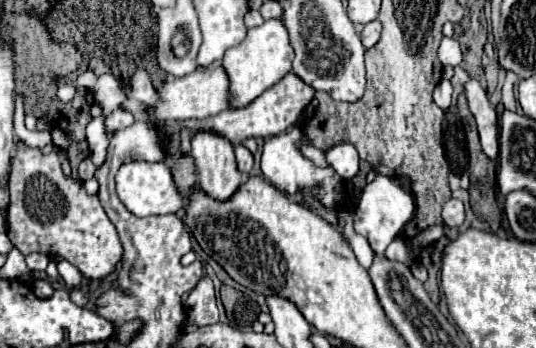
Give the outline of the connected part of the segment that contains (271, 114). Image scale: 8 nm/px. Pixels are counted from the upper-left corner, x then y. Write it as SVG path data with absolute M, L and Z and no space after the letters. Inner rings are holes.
M288 73L284 75L274 87L266 89L258 99L254 99L252 103L248 103L246 107L238 107L238 109L228 109L222 111L222 115L216 115L214 119L204 119L204 121L186 121L184 125L194 133L198 129L210 129L210 131L218 131L220 135L226 135L234 145L242 143L248 137L274 137L284 133L288 127L292 127L300 115L304 113L304 109L308 107L308 103L314 99L314 89L310 85L306 85L296 73Z

